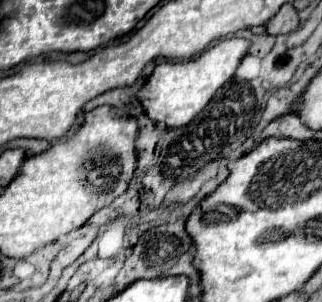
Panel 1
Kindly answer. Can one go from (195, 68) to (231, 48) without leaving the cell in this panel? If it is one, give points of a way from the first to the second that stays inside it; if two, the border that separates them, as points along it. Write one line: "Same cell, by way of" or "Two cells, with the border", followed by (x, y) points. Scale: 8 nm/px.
Same cell, by way of (213, 60)

